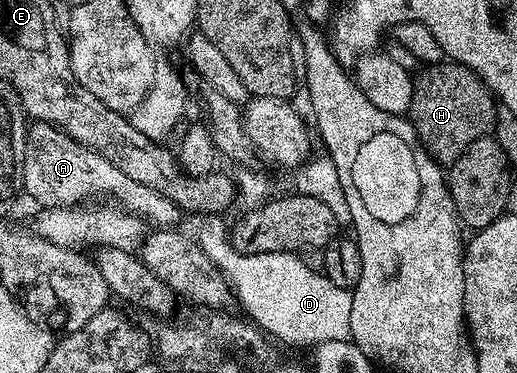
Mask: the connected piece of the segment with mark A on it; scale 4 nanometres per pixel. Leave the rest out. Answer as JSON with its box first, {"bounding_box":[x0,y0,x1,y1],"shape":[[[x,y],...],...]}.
{"bounding_box":[20,121,184,230],"shape":[[[38,121],[31,123],[27,129],[20,184],[25,195],[27,192],[42,208],[72,208],[85,205],[87,201],[97,201],[94,200],[97,196],[115,196],[125,211],[141,218],[147,225],[154,224],[150,226],[162,230],[177,225],[174,223],[184,216],[182,209],[164,198],[164,194],[148,186],[140,186],[140,182],[132,182],[128,174],[116,170],[112,162],[76,142],[67,132]]]}

